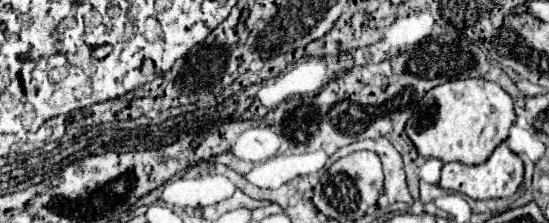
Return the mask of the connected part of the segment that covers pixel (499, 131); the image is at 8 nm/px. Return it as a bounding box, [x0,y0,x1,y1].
[406,78,514,164]

